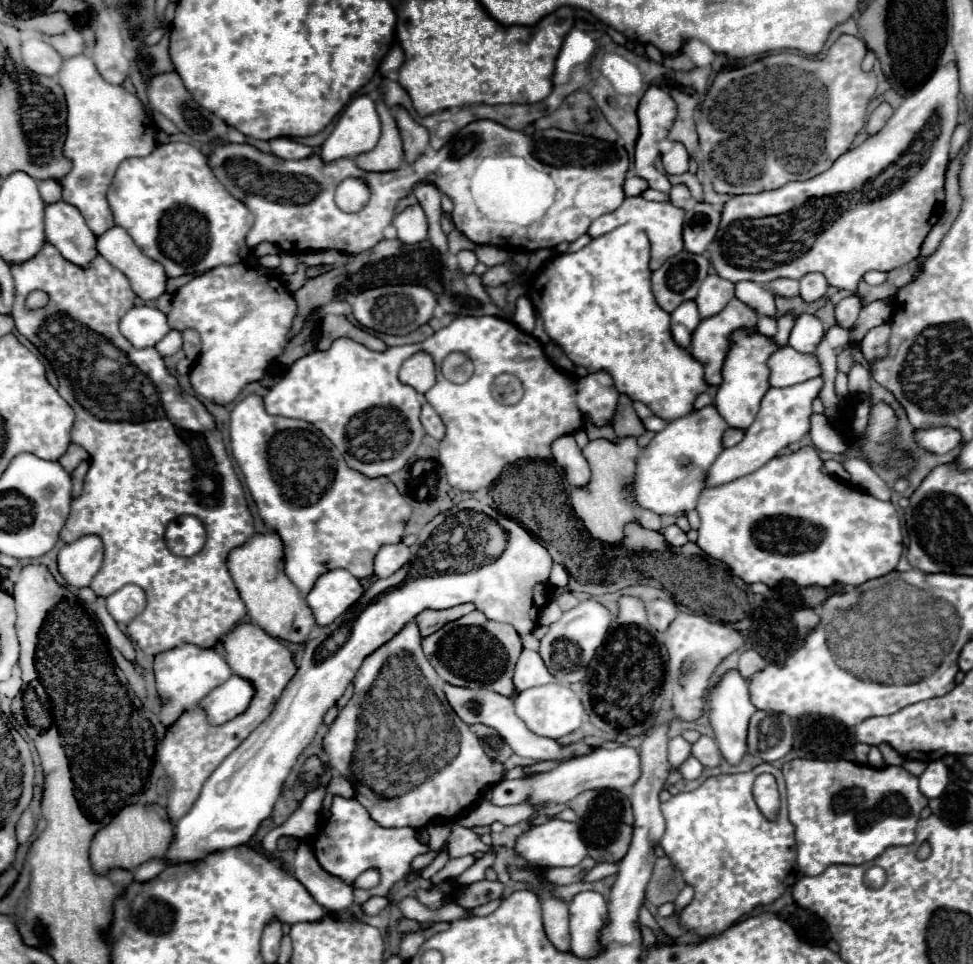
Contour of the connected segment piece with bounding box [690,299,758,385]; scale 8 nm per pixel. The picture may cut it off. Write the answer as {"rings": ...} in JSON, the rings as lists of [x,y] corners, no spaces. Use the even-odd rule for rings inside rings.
{"rings":[[[732,299],[720,313],[716,313],[714,317],[706,317],[700,321],[700,325],[696,327],[694,335],[692,335],[692,345],[690,345],[690,353],[704,365],[704,371],[706,371],[706,381],[710,385],[720,385],[722,383],[722,365],[724,365],[724,359],[730,351],[730,337],[734,331],[738,329],[750,329],[750,327],[756,327],[756,321],[758,321],[758,315],[748,307],[744,305],[742,301],[738,299]]]}

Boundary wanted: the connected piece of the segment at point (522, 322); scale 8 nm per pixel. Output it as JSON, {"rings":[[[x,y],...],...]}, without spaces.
{"rings":[[[522,295],[516,303],[516,313],[514,313],[514,323],[526,331],[526,333],[532,333],[534,331],[534,321],[536,321],[536,315],[534,315],[534,307],[530,303],[530,299],[526,295]]]}

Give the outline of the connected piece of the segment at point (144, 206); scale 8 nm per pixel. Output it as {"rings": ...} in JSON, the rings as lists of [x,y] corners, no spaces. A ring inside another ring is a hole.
{"rings":[[[164,143],[146,157],[130,157],[122,161],[114,181],[108,187],[106,199],[112,209],[114,223],[124,227],[142,253],[166,269],[168,277],[200,273],[218,265],[234,265],[250,257],[250,247],[246,247],[246,233],[254,223],[254,215],[242,201],[226,193],[224,185],[208,167],[206,157],[190,143]]]}

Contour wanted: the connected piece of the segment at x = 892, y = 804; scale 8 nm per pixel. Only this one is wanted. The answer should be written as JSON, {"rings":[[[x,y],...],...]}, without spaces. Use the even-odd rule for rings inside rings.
{"rings":[[[792,759],[782,767],[788,787],[788,813],[796,825],[798,867],[802,875],[822,873],[830,865],[862,865],[878,857],[890,845],[910,845],[920,811],[928,805],[928,797],[918,789],[918,777],[904,767],[874,769],[852,761],[818,761],[818,759]]]}

